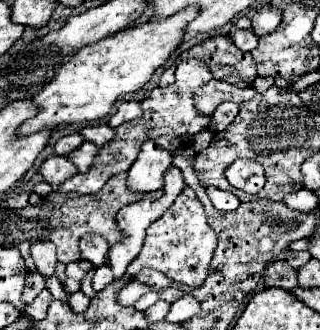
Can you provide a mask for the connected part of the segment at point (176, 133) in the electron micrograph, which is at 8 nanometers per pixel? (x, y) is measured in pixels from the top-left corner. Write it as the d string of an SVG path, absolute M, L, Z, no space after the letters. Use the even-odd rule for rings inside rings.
M182 61L178 67L176 67L176 81L168 87L156 87L142 103L142 117L140 119L134 119L134 121L128 121L128 123L122 123L116 127L116 135L112 141L108 141L100 153L96 155L96 163L86 171L86 173L78 173L70 179L66 179L60 187L50 187L46 183L38 183L34 187L34 193L38 193L40 197L44 197L46 193L50 191L78 191L78 193L98 193L104 183L112 177L112 175L118 175L118 173L126 173L132 163L136 161L138 153L140 153L140 147L144 145L144 141L152 139L156 141L162 149L170 151L170 153L176 153L178 149L184 149L190 145L190 141L194 139L196 133L204 131L210 127L210 115L202 115L196 111L194 107L194 91L202 85L206 85L212 77L210 77L210 71L206 69L206 65L202 65L200 61Z

